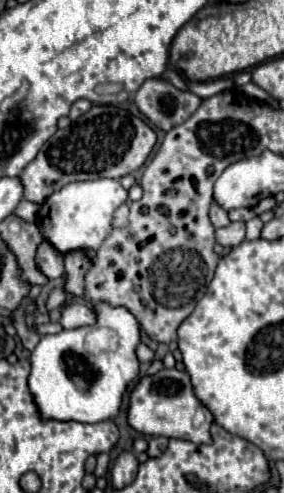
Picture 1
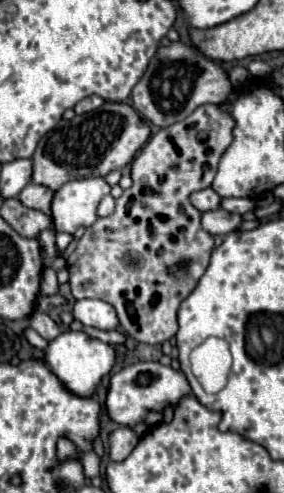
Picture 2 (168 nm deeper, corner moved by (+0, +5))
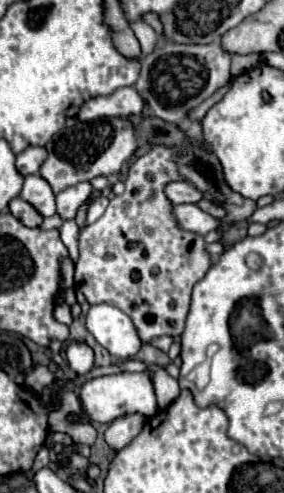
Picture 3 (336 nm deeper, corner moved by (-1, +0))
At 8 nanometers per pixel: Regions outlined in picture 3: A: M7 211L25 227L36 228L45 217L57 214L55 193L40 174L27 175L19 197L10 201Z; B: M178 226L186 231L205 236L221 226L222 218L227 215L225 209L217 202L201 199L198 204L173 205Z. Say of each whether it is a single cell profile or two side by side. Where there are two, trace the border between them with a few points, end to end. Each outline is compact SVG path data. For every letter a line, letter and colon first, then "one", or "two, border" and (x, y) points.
A: two, border (19, 197), (24, 198), (44, 217)
B: two, border (196, 204), (205, 212), (220, 220)

